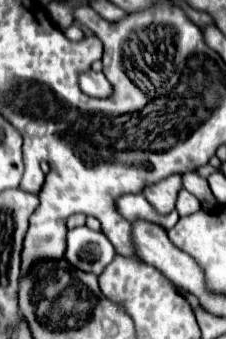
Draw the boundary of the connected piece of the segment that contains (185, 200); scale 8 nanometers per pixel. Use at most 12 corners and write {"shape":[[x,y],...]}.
{"shape":[[188,190],[178,192],[176,210],[188,216],[200,210],[200,200]]}

